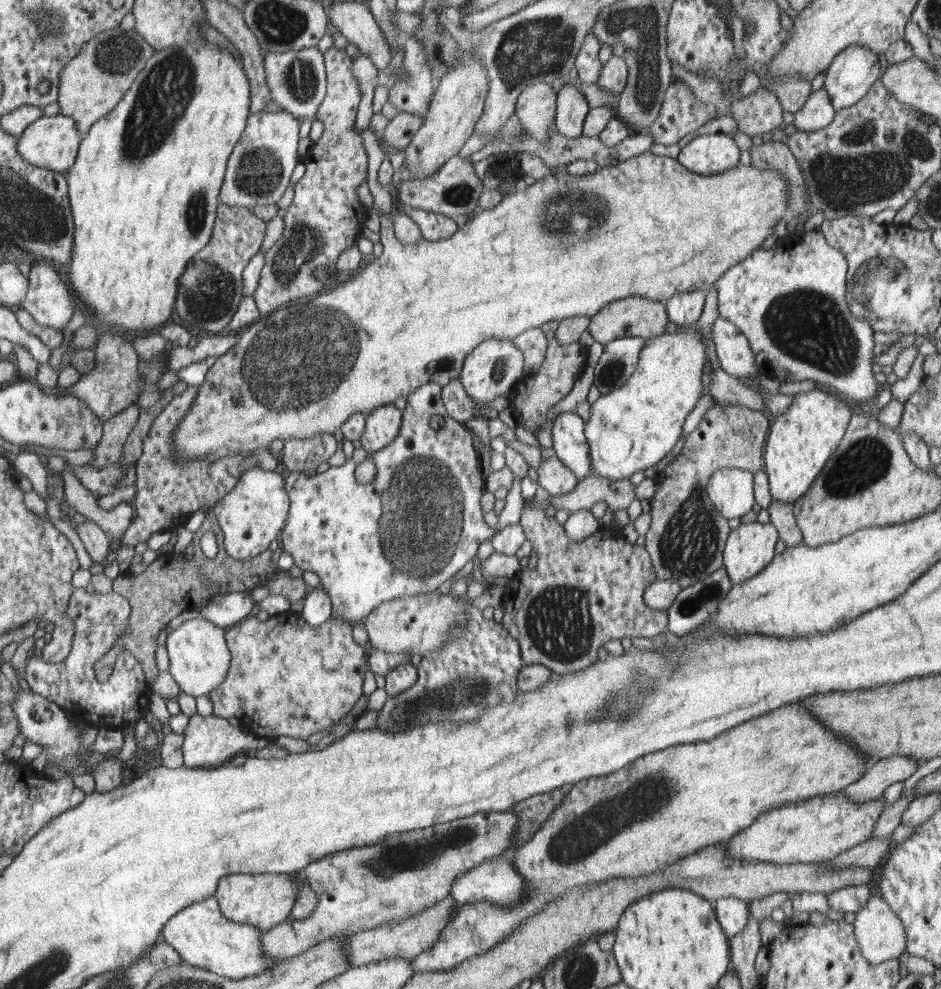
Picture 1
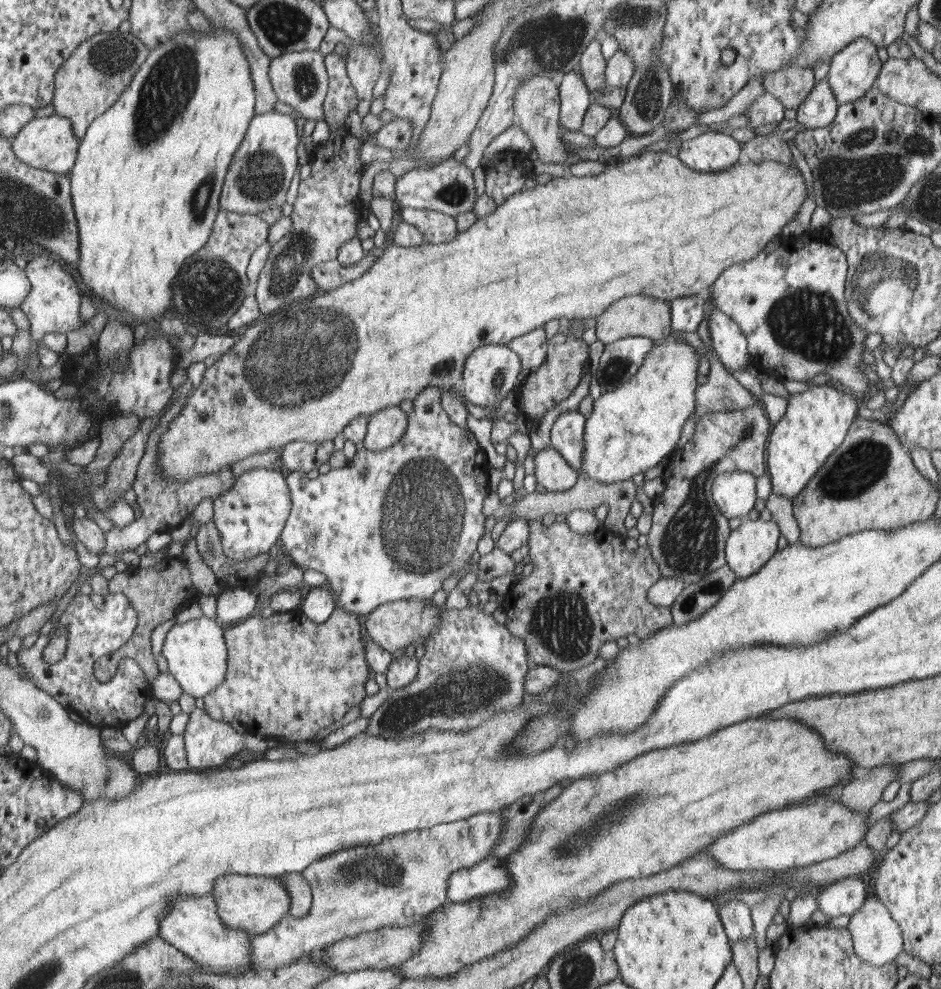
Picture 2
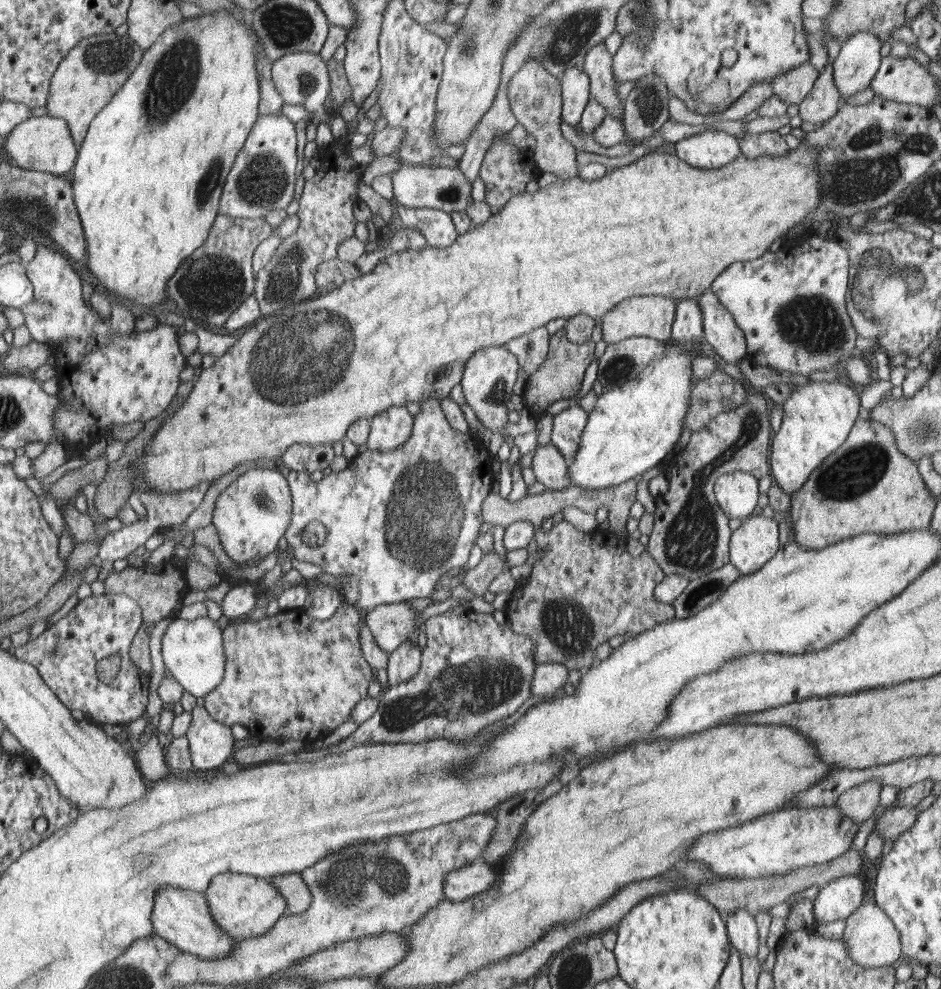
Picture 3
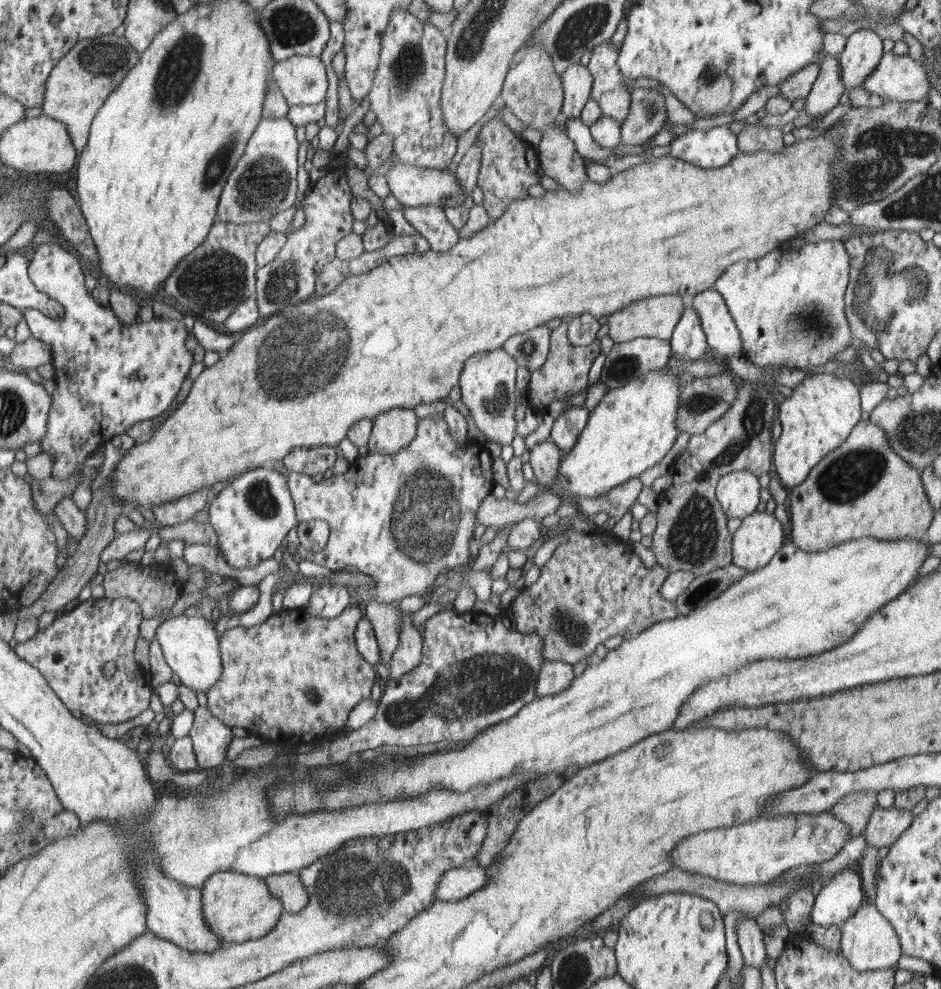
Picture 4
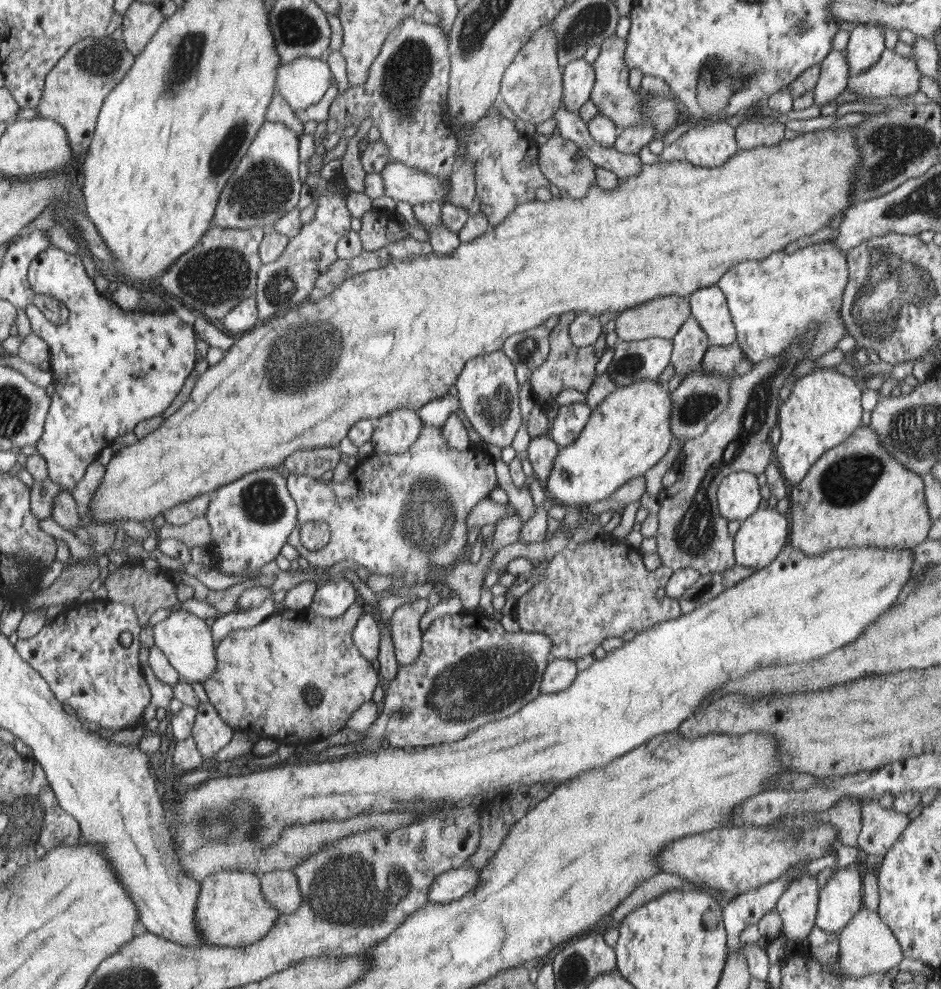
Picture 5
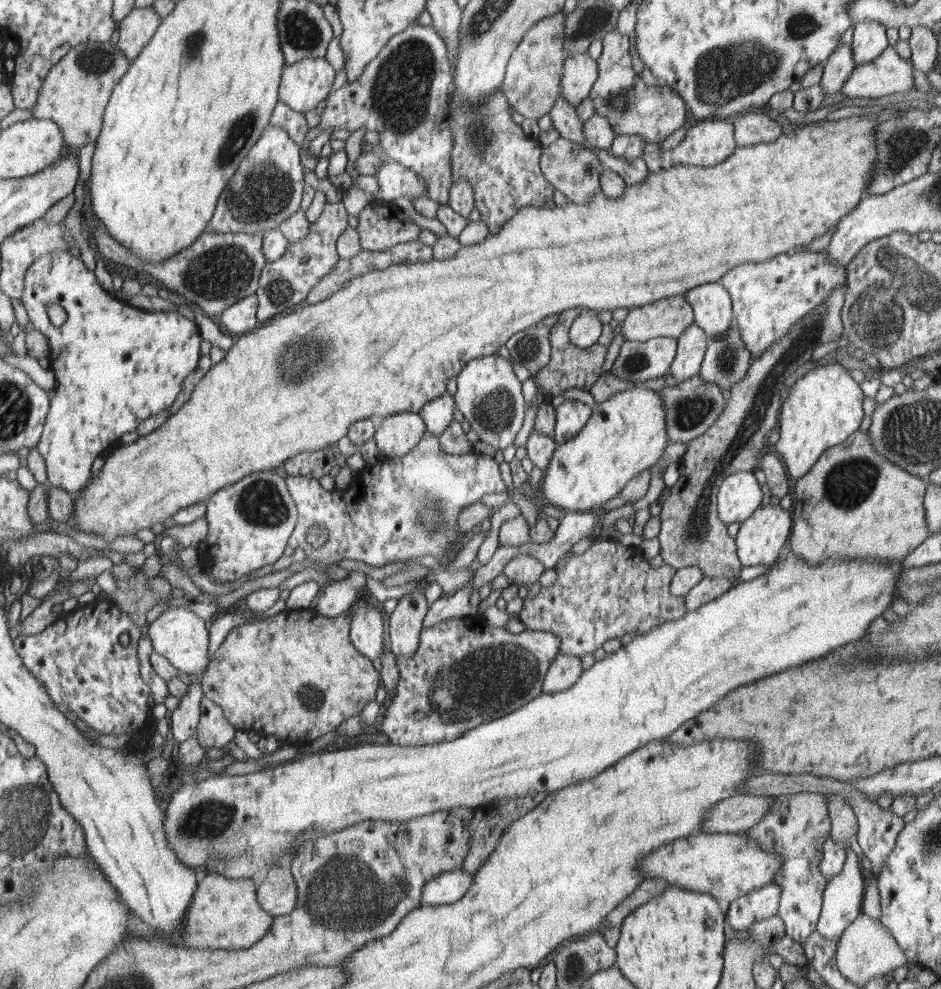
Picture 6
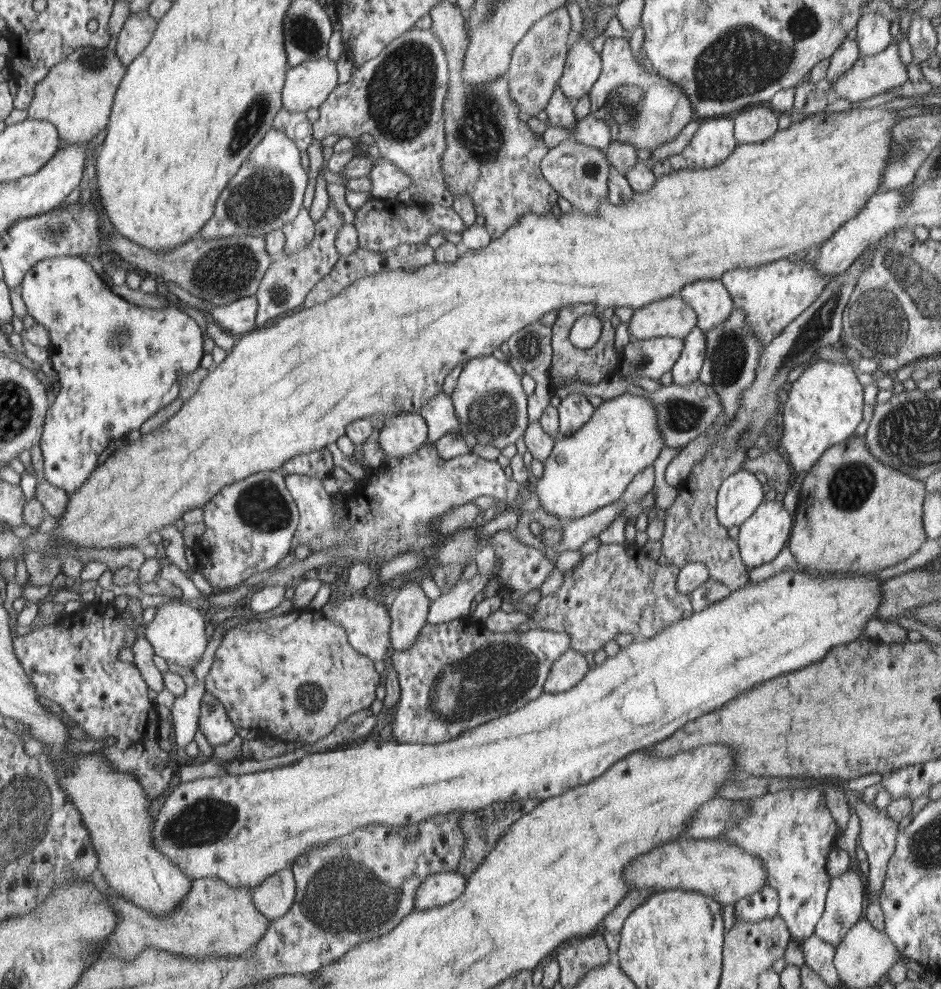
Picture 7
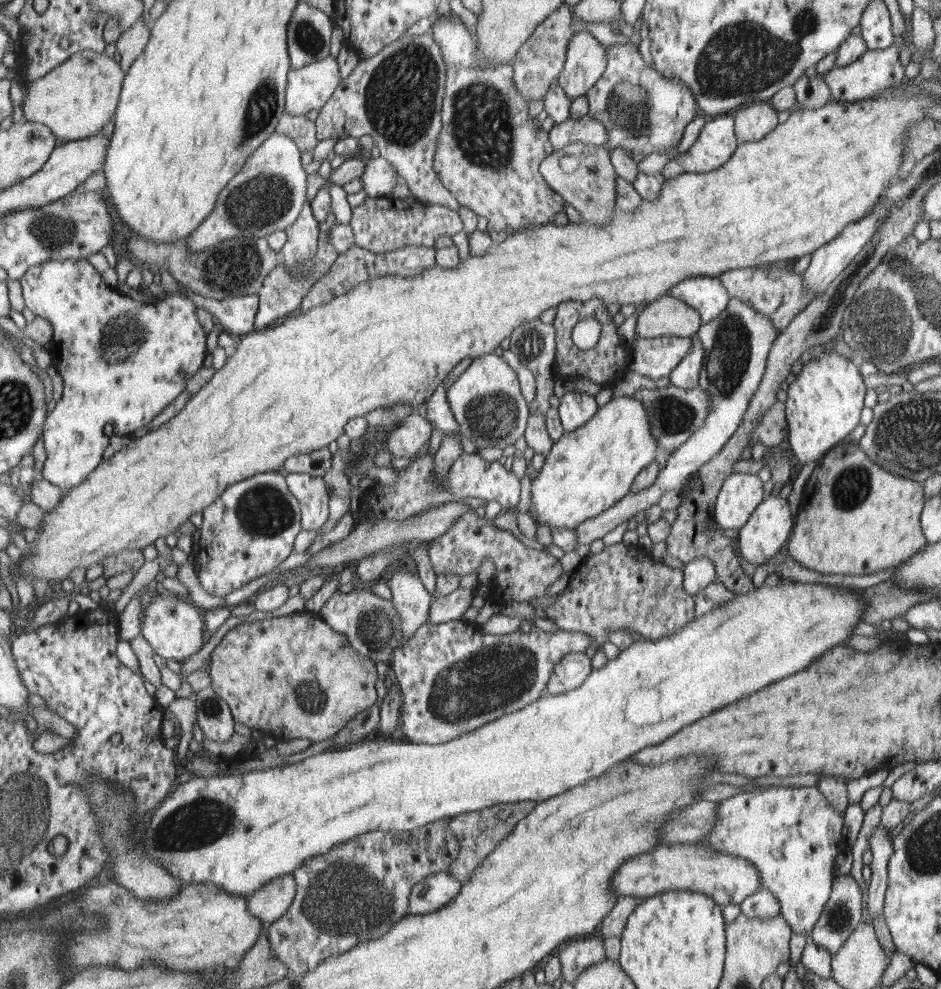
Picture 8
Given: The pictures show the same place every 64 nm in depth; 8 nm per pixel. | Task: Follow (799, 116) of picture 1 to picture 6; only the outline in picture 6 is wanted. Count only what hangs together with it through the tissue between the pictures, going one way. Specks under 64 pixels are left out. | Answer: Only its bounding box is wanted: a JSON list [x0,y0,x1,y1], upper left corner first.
[819,44,855,94]

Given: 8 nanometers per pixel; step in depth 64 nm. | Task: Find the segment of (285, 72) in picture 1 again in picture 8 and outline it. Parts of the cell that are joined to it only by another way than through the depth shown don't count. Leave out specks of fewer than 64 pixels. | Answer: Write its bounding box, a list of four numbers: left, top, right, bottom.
[286,54,341,115]

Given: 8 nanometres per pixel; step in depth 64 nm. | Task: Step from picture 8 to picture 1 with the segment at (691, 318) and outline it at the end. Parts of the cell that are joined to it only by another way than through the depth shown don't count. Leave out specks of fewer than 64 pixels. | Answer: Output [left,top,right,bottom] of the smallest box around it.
[587,297,669,345]

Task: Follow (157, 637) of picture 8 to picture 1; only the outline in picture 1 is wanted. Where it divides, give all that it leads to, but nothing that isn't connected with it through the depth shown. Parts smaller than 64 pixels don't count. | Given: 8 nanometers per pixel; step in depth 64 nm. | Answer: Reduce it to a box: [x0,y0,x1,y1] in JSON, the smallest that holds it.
[166,616,232,696]

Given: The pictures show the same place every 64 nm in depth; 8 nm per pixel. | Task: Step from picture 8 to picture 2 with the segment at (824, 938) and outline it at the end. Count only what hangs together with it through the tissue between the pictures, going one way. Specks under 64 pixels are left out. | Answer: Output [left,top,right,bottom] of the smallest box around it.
[816,876,866,918]

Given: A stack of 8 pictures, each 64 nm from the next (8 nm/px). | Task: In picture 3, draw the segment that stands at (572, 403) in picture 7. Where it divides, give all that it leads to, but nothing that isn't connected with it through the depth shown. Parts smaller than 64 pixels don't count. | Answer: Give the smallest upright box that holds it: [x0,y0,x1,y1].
[551,405,586,461]

